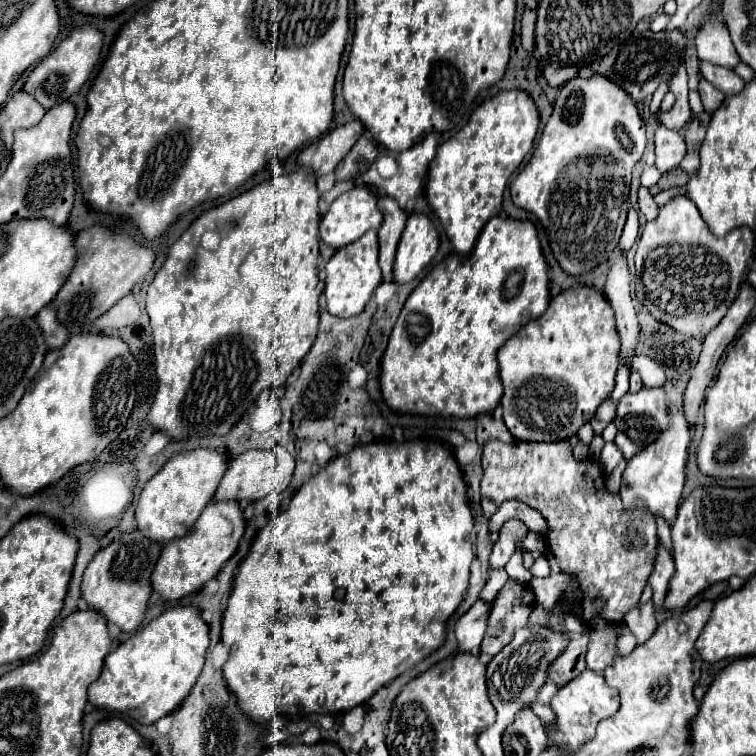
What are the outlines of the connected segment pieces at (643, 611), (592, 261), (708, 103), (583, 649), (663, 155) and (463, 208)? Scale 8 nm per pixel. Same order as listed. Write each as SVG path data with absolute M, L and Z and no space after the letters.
M651 601L645 605L633 607L633 611L627 613L627 617L625 617L625 625L637 637L637 645L643 645L655 633L657 625L659 625L655 619L655 611L651 607Z
M591 75L587 79L575 77L567 85L563 85L559 99L553 105L553 115L549 117L541 133L531 161L511 183L511 197L517 207L531 211L539 217L549 237L555 259L569 275L579 275L595 269L599 263L607 261L617 249L627 219L631 169L641 159L643 149L645 123L639 117L635 101L619 85L601 75Z
M705 79L699 81L699 95L701 95L703 107L705 107L707 113L715 113L715 111L721 107L723 99L725 99L725 95L719 93L719 89L715 89L715 87L713 87L709 81L705 81Z
M587 635L571 639L571 645L563 651L563 657L559 657L555 665L551 665L549 677L555 681L557 687L567 685L585 671L585 653L587 653Z
M659 127L655 133L655 155L655 167L659 169L659 173L677 169L687 155L683 137L667 127Z
M509 89L483 101L469 117L469 123L437 149L429 165L425 191L457 253L469 253L487 221L501 211L505 185L533 149L537 129L539 109L533 97L527 91Z

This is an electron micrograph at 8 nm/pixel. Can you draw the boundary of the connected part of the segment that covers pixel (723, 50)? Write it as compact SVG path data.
M717 19L705 21L697 33L697 55L703 61L717 63L721 67L735 69L741 63L741 57L737 49L733 47L733 41L729 37L729 31L723 23Z

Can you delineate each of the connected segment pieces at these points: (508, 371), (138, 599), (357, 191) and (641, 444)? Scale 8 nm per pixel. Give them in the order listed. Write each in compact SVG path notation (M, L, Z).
M579 285L573 289L565 289L561 291L555 299L551 299L547 311L535 319L529 321L523 329L519 329L519 333L515 333L515 337L511 337L503 349L499 349L497 353L497 361L499 361L499 371L501 371L501 381L503 381L503 399L501 399L501 407L503 407L503 421L507 425L507 429L511 431L511 435L519 441L565 441L569 437L573 437L579 427L583 427L585 423L591 421L591 417L595 415L597 407L611 395L613 387L615 387L615 373L619 367L619 335L615 331L615 319L613 319L613 309L609 305L609 301L603 297L603 293L599 293L593 285Z
M133 529L115 537L105 549L101 549L85 569L81 595L91 609L101 611L109 623L123 631L135 631L147 611L151 597L151 573L161 555L161 545L147 539L141 531Z
M357 185L357 187L353 187L351 191L339 195L339 197L329 205L327 213L325 213L323 219L321 219L319 233L321 233L323 243L339 249L339 247L343 247L343 245L349 245L349 243L357 241L357 239L359 239L363 233L367 233L369 229L375 229L375 231L377 231L377 229L381 227L381 223L383 223L383 213L381 213L381 209L377 207L377 203L379 203L379 197L377 197L367 185L363 185L363 187Z
M659 387L659 389L641 389L637 393L627 393L617 405L613 423L617 427L615 443L621 449L621 453L625 455L625 459L629 461L639 451L649 447L651 443L655 443L659 439L659 435L669 429L671 417L669 417L669 405L665 399L665 391Z

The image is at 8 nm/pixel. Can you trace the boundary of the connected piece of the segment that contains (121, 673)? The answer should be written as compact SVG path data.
M195 605L171 607L105 657L105 665L99 679L89 685L89 701L99 709L121 711L131 715L143 725L153 725L157 719L173 713L189 695L191 687L195 685L201 673L207 645L209 645L209 627L201 619L201 611Z

